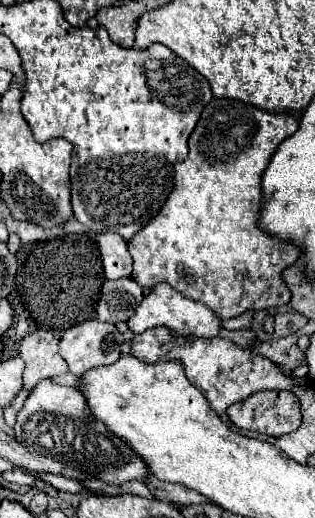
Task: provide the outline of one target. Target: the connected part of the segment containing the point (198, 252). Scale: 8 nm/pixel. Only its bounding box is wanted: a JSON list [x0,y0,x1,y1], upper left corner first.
[129,99,299,319]

